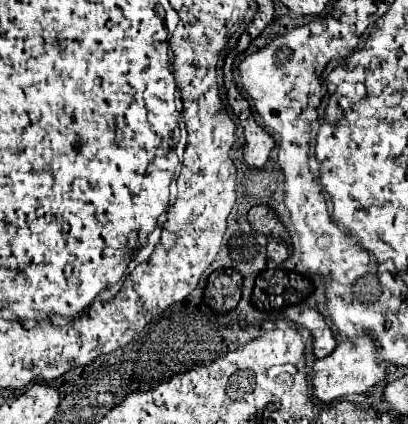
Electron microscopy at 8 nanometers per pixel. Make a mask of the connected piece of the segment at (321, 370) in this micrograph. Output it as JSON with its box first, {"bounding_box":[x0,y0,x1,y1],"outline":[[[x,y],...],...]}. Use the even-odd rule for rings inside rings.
{"bounding_box":[313,335,387,403],"outline":[[[364,335],[359,341],[341,341],[333,351],[333,355],[327,355],[315,361],[315,367],[313,367],[315,397],[323,403],[335,403],[339,399],[343,401],[347,397],[367,393],[371,387],[381,383],[387,375],[377,355],[379,355],[379,347],[369,335]]]}

